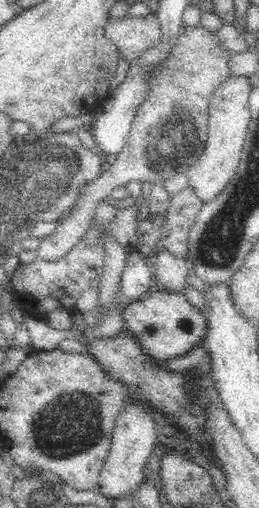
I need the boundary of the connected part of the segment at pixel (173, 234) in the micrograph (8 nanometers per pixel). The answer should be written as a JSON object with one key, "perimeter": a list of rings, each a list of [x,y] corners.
{"perimeter":[[[189,185],[175,194],[168,192],[167,194],[169,194],[169,207],[165,209],[165,213],[158,214],[159,238],[153,243],[151,251],[144,256],[145,263],[153,268],[161,254],[181,259],[187,257],[189,229],[197,211],[204,204],[197,200]]]}

